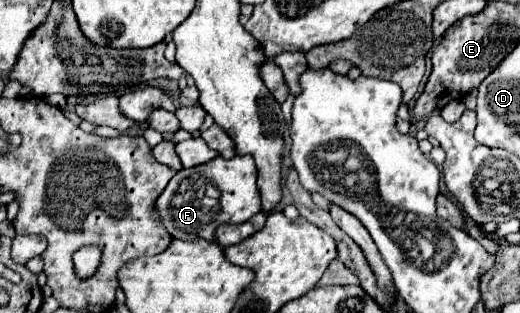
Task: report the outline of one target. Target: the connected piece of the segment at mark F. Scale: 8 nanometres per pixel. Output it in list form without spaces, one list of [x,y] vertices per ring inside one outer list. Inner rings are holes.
[[[250,155],[234,157],[234,159],[212,159],[210,163],[192,167],[192,169],[180,169],[168,187],[160,193],[160,197],[154,203],[154,209],[158,213],[158,219],[162,227],[174,237],[174,239],[184,239],[184,241],[196,241],[196,239],[206,239],[206,241],[216,241],[216,229],[222,223],[244,223],[252,215],[260,211],[260,193],[256,187],[256,165]]]

